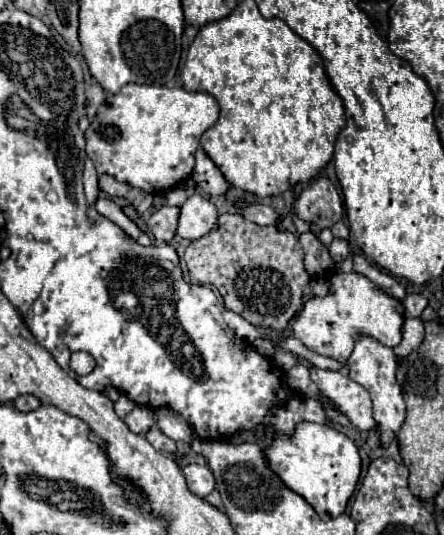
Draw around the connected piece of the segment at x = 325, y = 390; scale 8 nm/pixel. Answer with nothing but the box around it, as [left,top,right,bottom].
[311,365,375,431]

